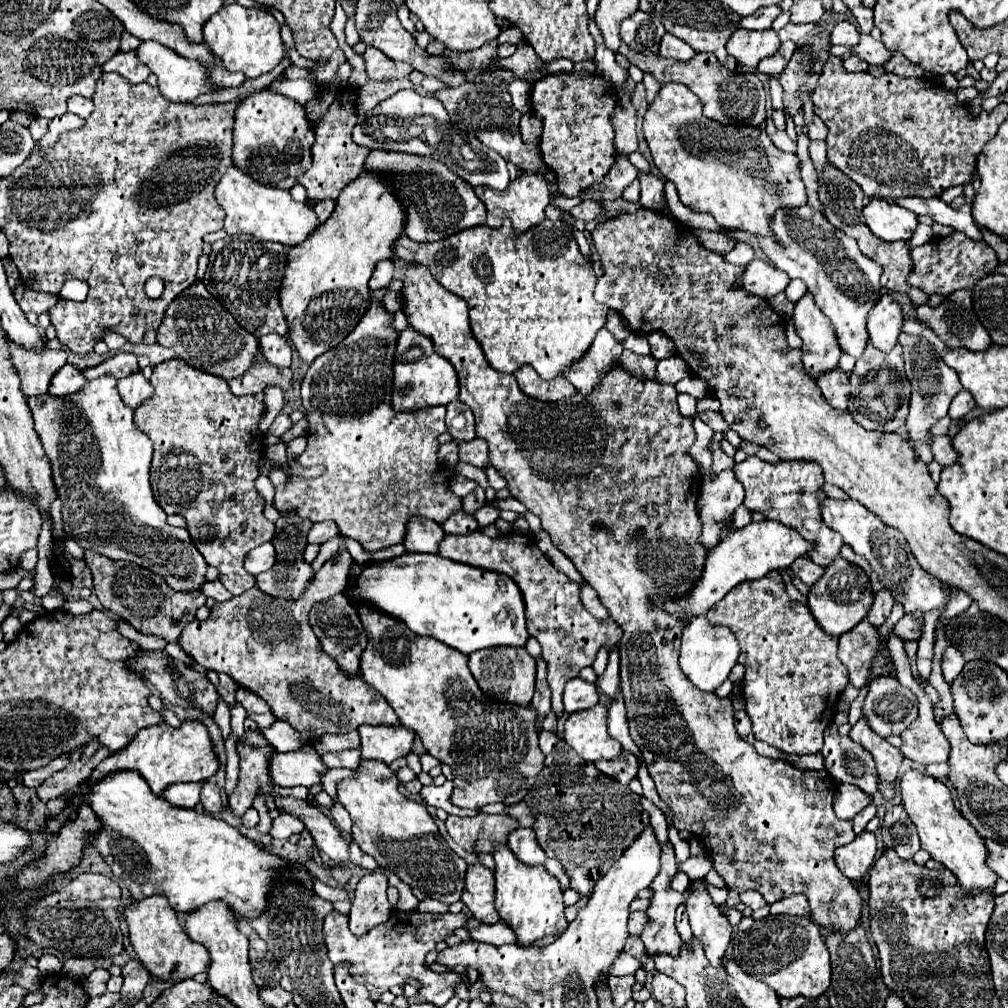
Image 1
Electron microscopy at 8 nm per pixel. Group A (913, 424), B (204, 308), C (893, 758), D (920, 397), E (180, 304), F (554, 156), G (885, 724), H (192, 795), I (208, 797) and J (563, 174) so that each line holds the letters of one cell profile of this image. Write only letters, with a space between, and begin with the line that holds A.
A D
B E
C
F J
G
H
I

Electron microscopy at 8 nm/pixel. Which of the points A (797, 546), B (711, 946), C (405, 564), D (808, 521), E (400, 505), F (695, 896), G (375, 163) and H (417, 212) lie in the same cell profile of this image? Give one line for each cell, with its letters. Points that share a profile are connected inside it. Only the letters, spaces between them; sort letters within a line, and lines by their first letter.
A
B F
C
D
E
G H

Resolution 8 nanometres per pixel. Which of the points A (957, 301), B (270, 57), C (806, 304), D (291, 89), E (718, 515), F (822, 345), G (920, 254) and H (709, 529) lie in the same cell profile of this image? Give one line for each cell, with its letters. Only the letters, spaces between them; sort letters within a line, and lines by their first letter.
A
B
C F
D
E H
G

